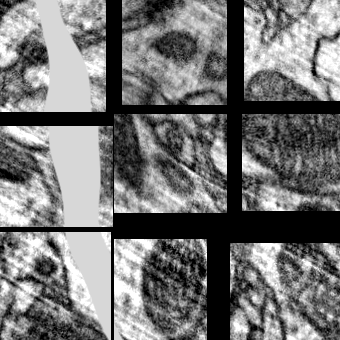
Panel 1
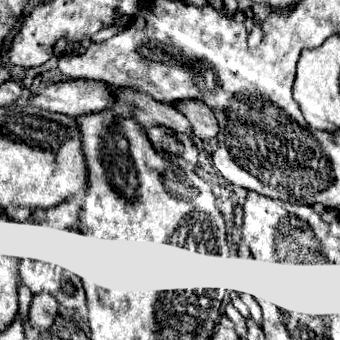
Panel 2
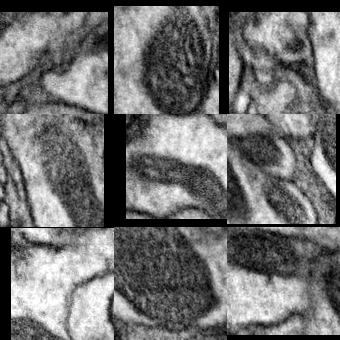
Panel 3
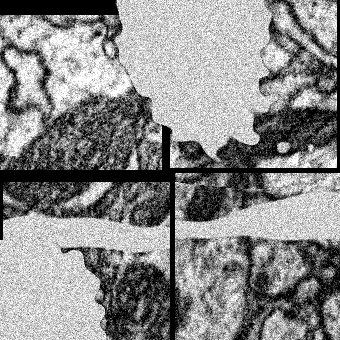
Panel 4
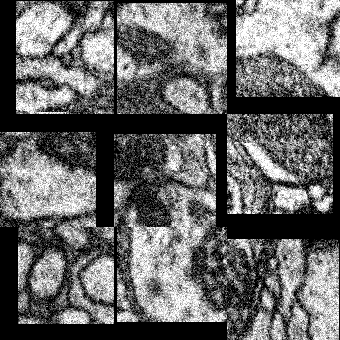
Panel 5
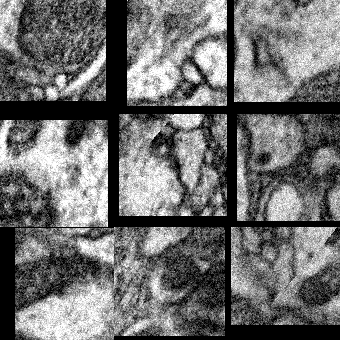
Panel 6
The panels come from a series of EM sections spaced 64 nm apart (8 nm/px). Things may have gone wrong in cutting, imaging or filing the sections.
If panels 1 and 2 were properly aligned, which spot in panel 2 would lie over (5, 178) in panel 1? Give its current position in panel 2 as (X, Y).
(34, 148)

